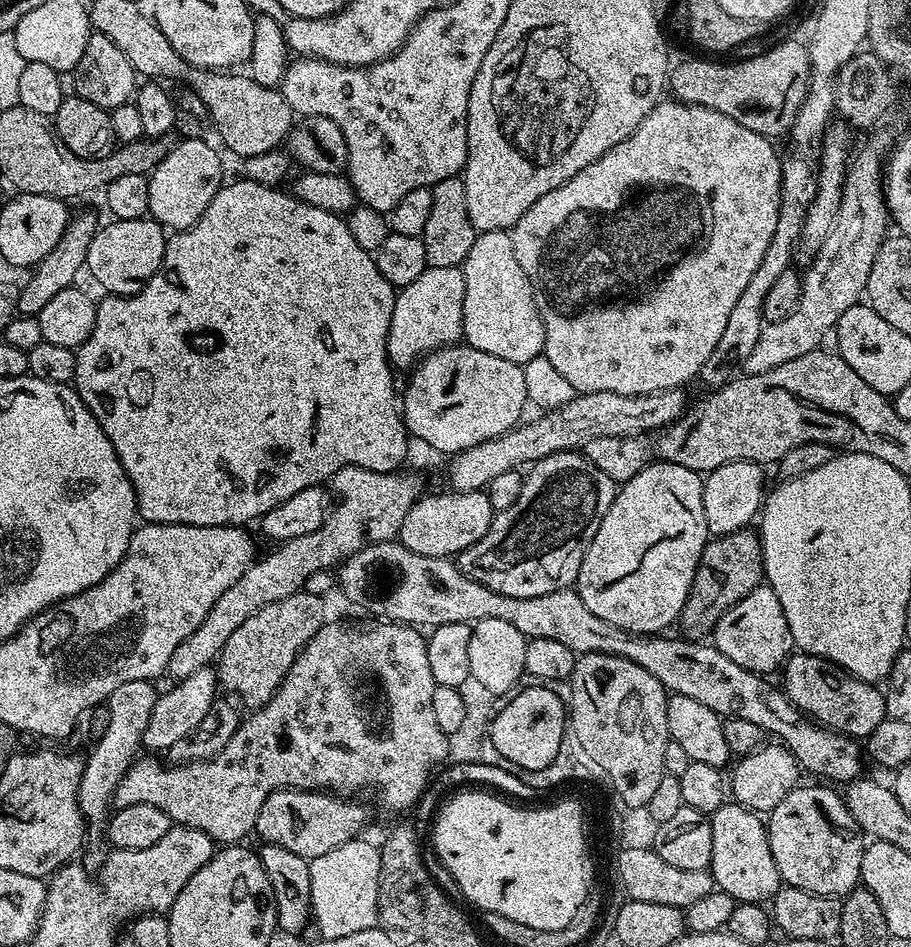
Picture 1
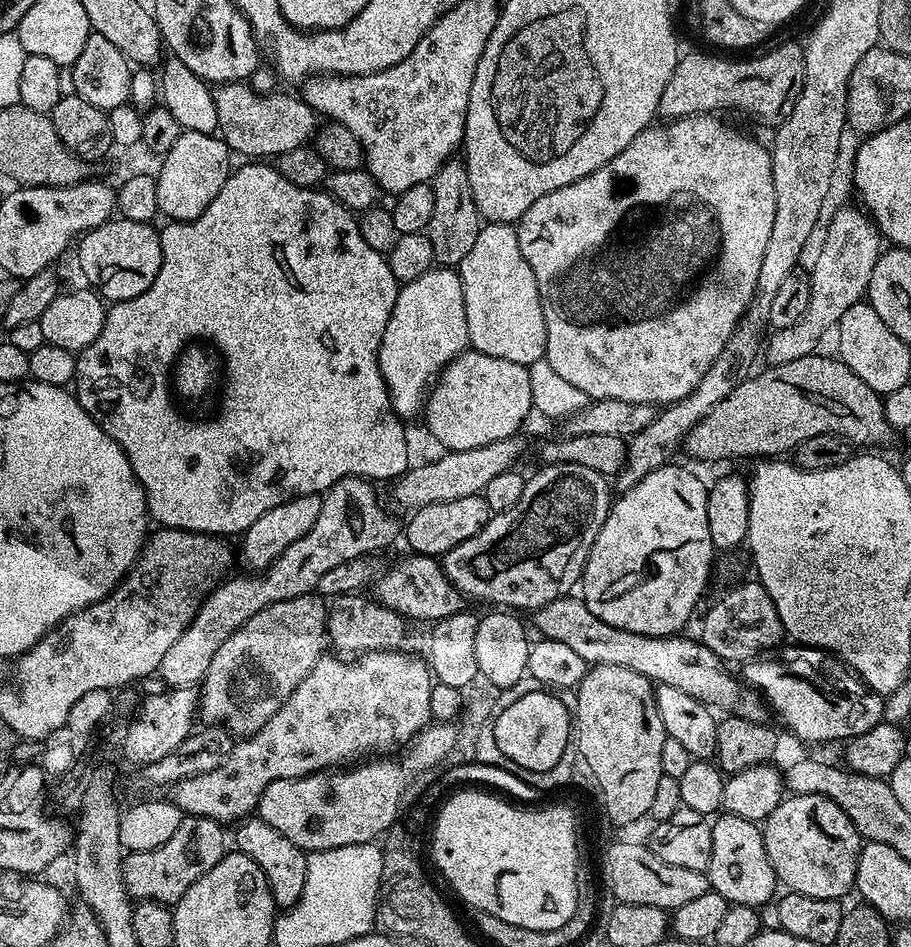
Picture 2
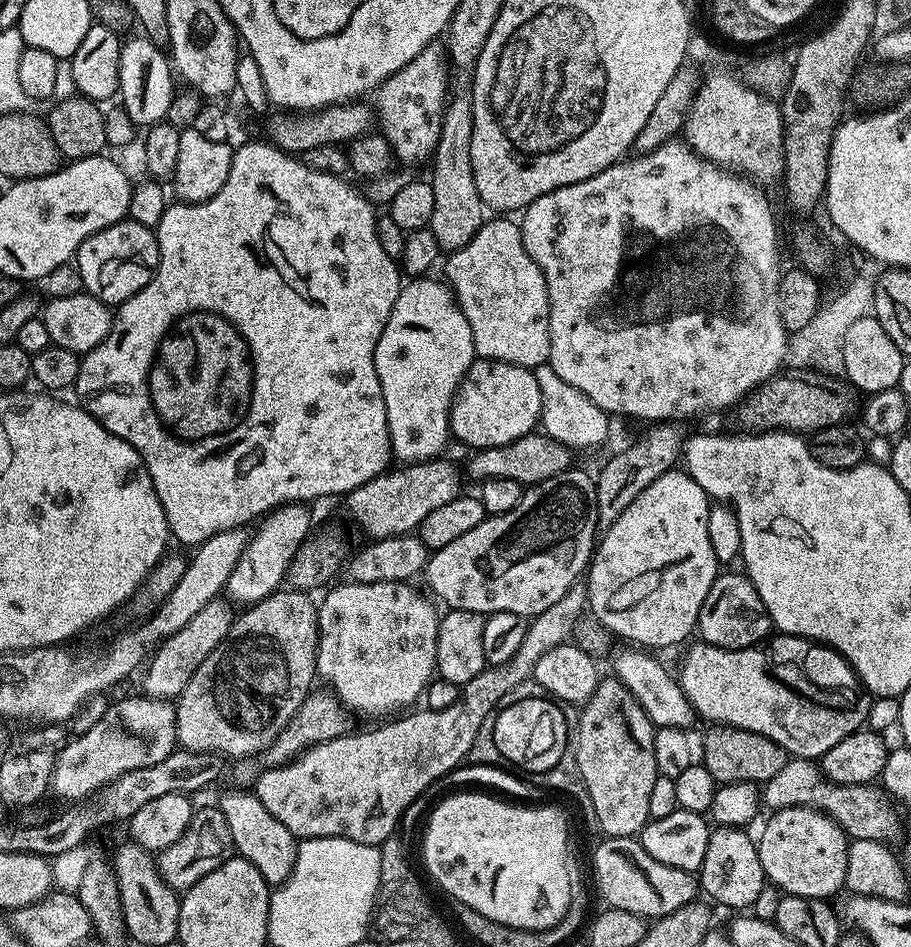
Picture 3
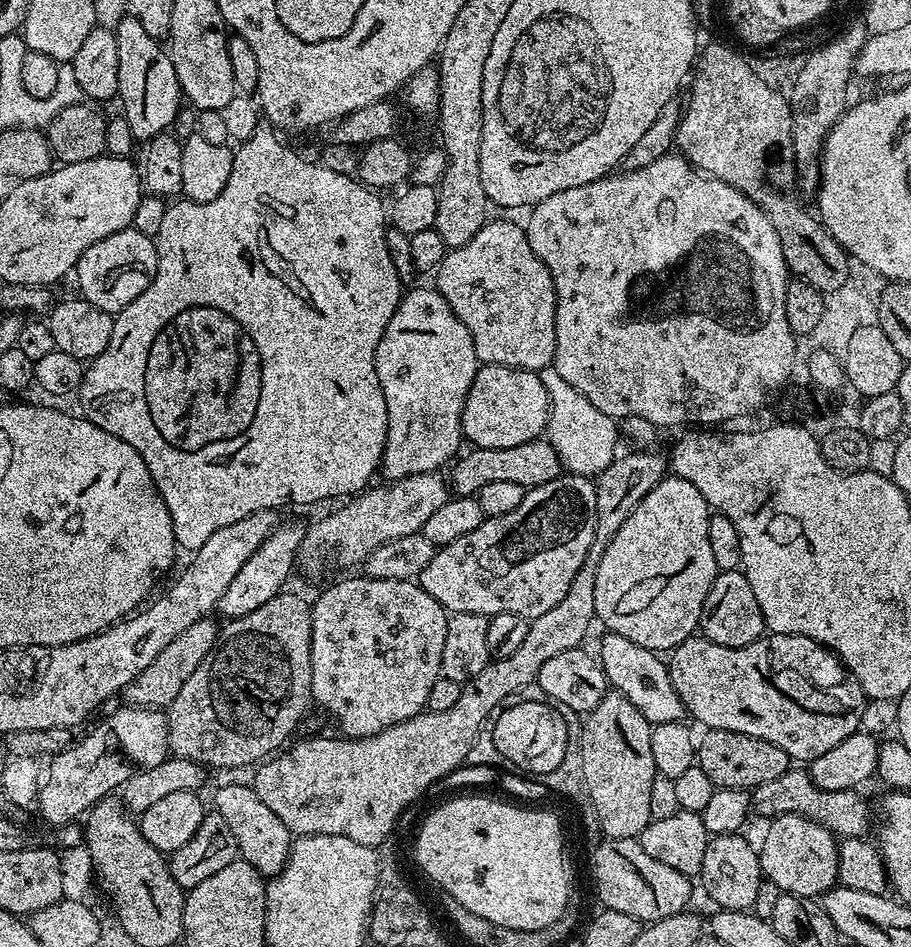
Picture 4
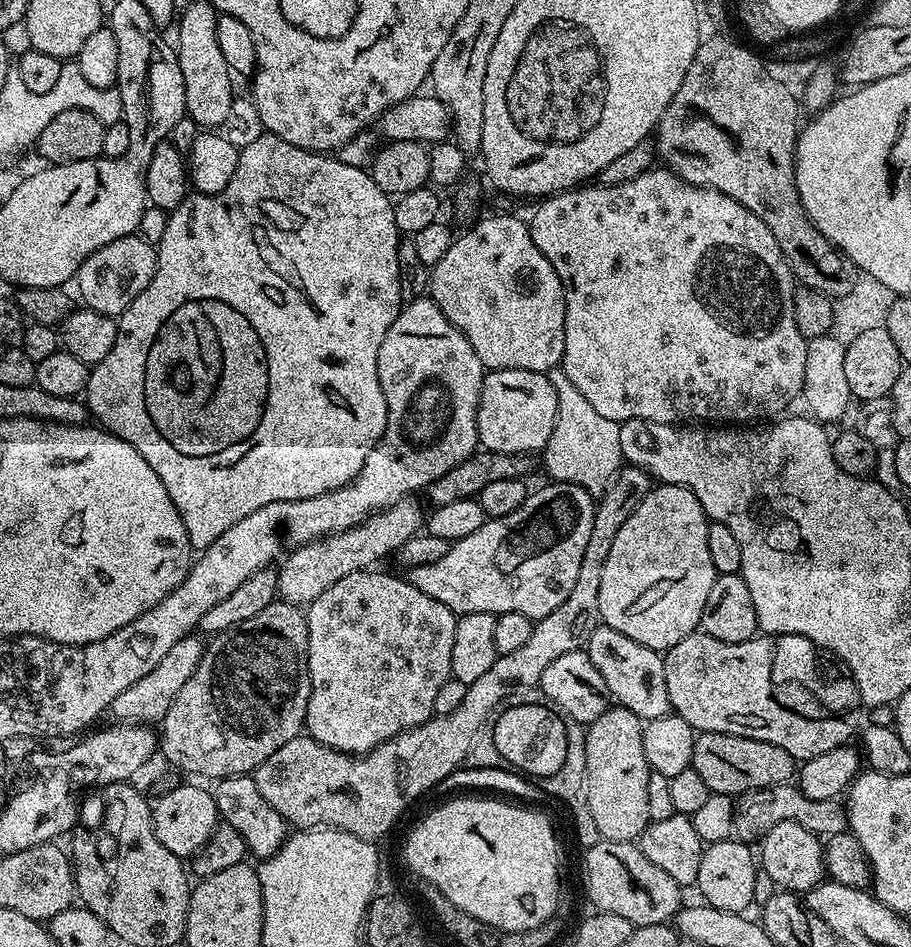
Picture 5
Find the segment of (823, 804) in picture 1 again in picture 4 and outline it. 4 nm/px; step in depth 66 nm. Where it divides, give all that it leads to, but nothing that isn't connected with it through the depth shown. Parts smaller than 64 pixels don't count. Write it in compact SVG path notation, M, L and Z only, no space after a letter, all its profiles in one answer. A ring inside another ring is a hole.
M778 816L771 821L764 841L758 844L761 873L780 888L781 893L790 896L823 897L825 892L837 887L840 871L838 858L840 846L837 837L817 820L805 816Z

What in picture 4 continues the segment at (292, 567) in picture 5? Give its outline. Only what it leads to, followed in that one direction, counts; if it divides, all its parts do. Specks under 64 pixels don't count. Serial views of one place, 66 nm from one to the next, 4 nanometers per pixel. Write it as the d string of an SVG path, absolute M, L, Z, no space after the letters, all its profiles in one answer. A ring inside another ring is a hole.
M439 471L410 474L401 480L383 482L384 484L380 485L377 483L375 486L365 488L355 498L349 499L345 503L348 504L345 508L340 508L337 512L332 512L329 516L324 516L321 520L314 521L312 525L309 523L305 527L298 557L299 563L305 564L308 568L320 568L327 560L336 568L348 568L351 564L360 566L367 556L383 543L419 533L424 523L430 519L430 514L436 513L450 499L449 481L445 477L443 480L440 475Z

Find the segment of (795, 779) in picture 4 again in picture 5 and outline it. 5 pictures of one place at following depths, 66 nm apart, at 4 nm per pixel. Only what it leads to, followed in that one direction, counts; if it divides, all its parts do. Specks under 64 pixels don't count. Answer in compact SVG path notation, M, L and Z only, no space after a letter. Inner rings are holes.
M795 783L775 784L758 790L750 790L735 797L734 828L739 839L748 842L751 836L763 837L778 822L798 822L806 830L815 832L821 838L827 838L839 832L849 831L848 814L843 803L836 800L815 800L804 793Z

